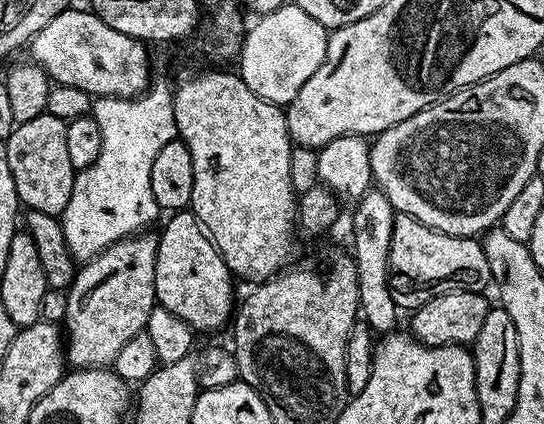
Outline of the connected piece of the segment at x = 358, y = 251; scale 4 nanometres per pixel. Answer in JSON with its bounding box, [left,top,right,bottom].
[350,187,401,335]

